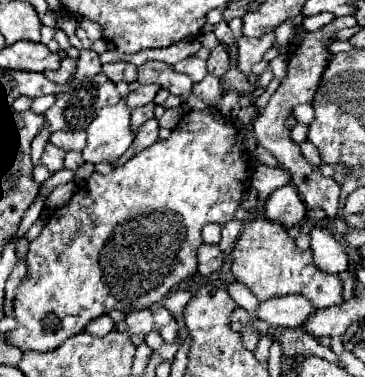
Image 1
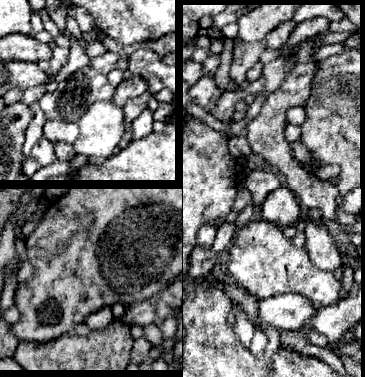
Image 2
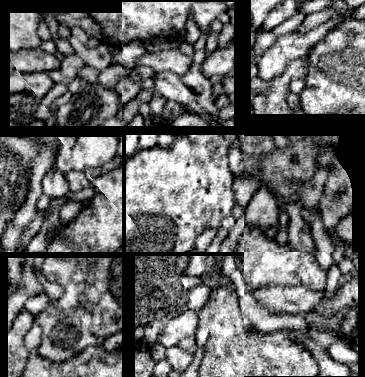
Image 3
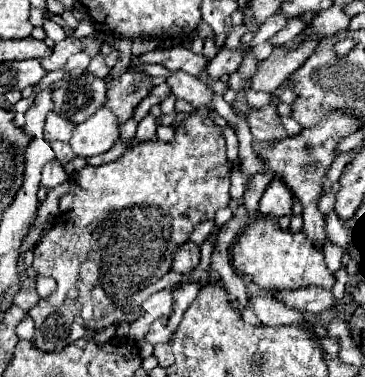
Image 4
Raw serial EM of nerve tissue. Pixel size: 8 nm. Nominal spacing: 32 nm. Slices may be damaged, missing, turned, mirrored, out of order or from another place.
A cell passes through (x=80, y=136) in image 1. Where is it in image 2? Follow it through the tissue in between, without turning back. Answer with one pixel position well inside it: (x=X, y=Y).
(x=67, y=132)

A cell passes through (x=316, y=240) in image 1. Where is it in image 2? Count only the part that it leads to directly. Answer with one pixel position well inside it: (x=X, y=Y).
(x=325, y=254)

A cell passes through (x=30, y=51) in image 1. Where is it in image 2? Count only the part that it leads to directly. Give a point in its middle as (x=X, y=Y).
(x=13, y=47)

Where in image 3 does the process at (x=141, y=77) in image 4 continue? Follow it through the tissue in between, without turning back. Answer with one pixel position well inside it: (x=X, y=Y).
(x=122, y=90)

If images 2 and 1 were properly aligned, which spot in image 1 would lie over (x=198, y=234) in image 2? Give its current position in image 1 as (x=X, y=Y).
(x=202, y=234)

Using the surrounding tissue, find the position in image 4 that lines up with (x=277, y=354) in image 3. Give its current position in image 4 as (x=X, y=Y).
(x=286, y=355)

